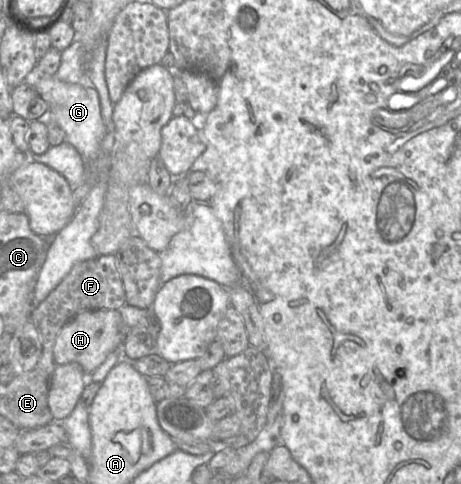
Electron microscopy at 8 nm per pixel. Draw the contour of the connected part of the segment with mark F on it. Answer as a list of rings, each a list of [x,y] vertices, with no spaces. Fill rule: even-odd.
[[[114,255],[96,256],[73,265],[69,273],[36,307],[30,319],[39,331],[42,353],[35,368],[51,377],[56,369],[53,349],[58,333],[73,316],[91,310],[119,310],[126,305],[124,286]]]

